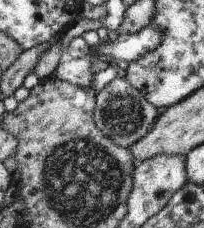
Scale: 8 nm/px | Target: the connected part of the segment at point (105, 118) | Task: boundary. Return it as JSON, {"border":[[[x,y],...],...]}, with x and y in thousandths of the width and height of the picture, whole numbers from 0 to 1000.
{"border":[[[564,333],[534,355],[485,408],[466,421],[471,456],[461,461],[461,544],[466,557],[525,610],[544,610],[564,636],[588,649],[627,649],[662,618],[681,618],[750,548],[750,522],[770,504],[770,478],[730,461],[691,408],[657,382],[642,382],[613,342]]]}

